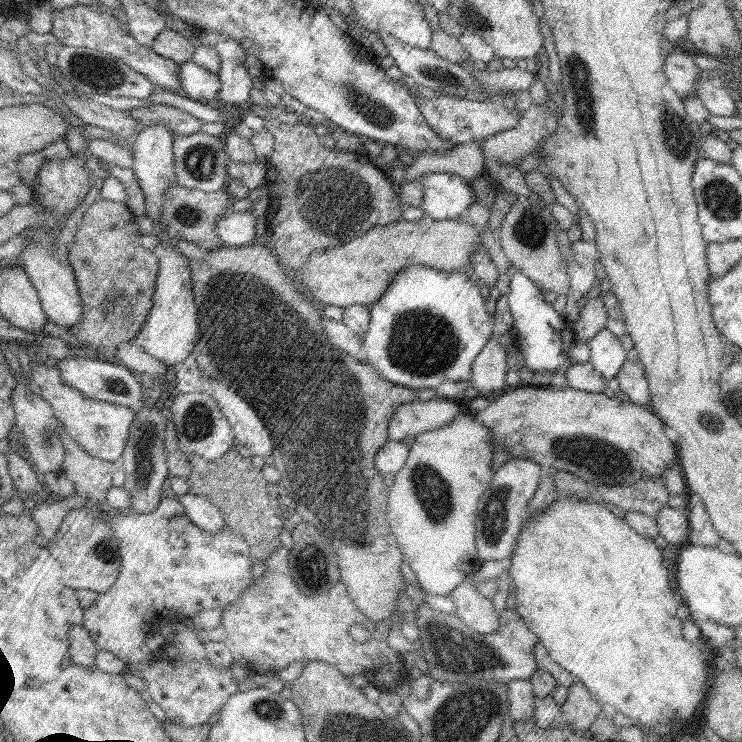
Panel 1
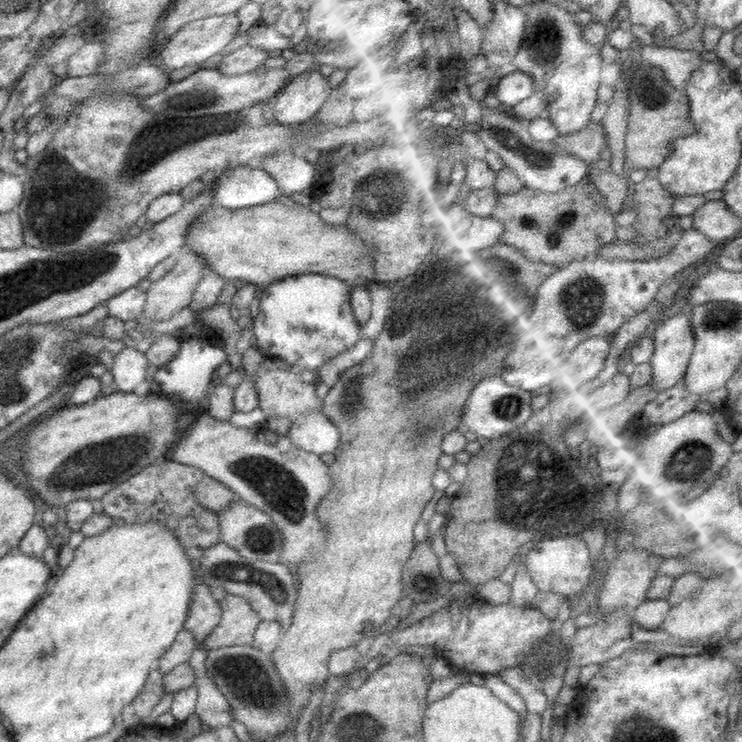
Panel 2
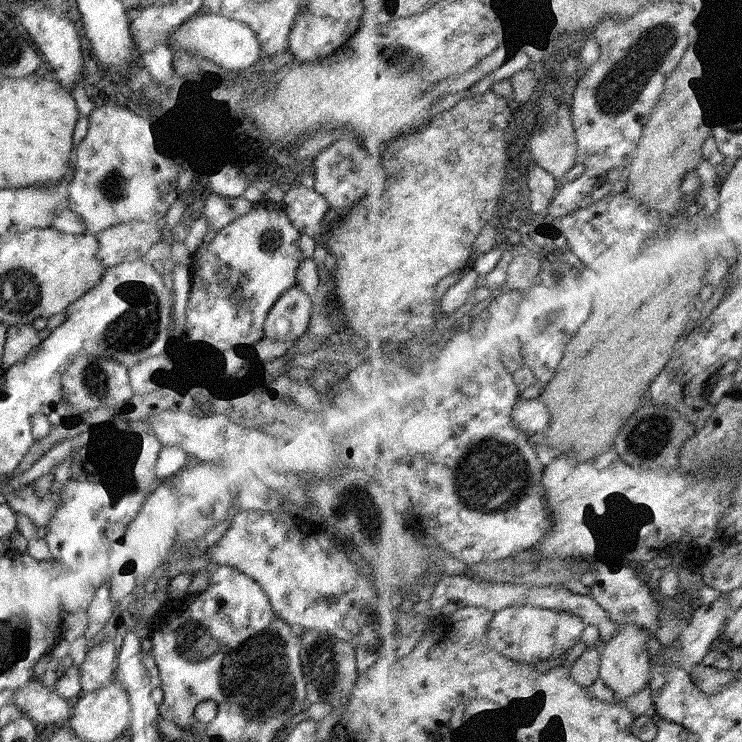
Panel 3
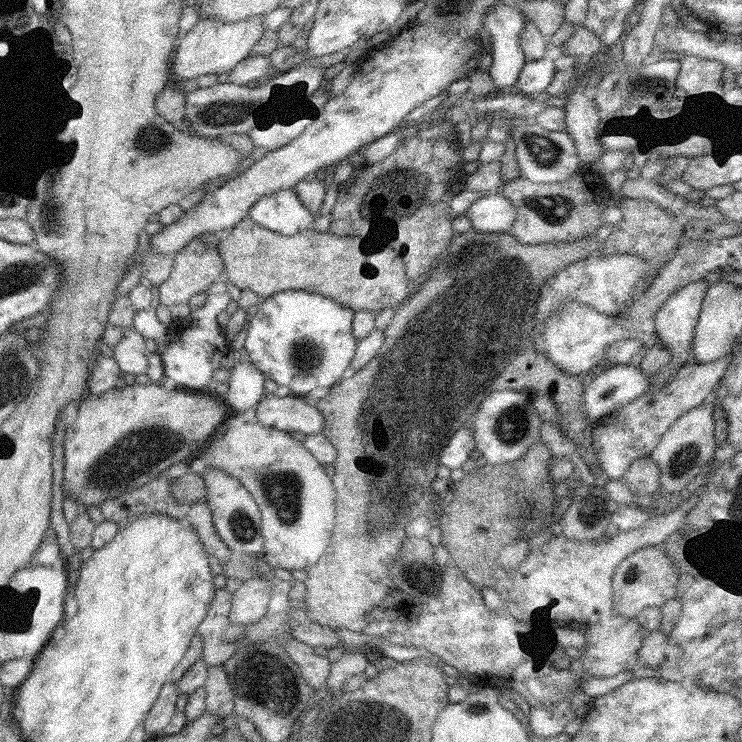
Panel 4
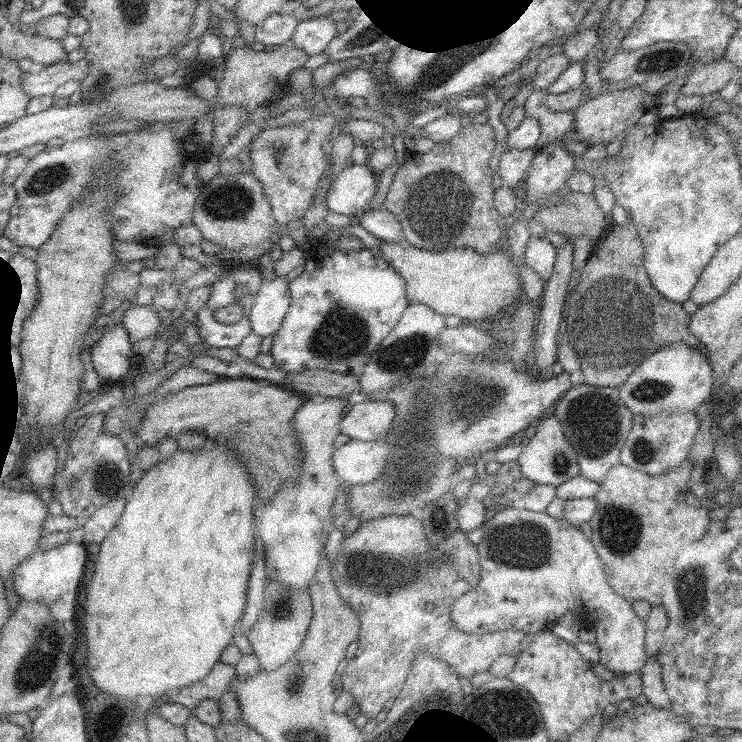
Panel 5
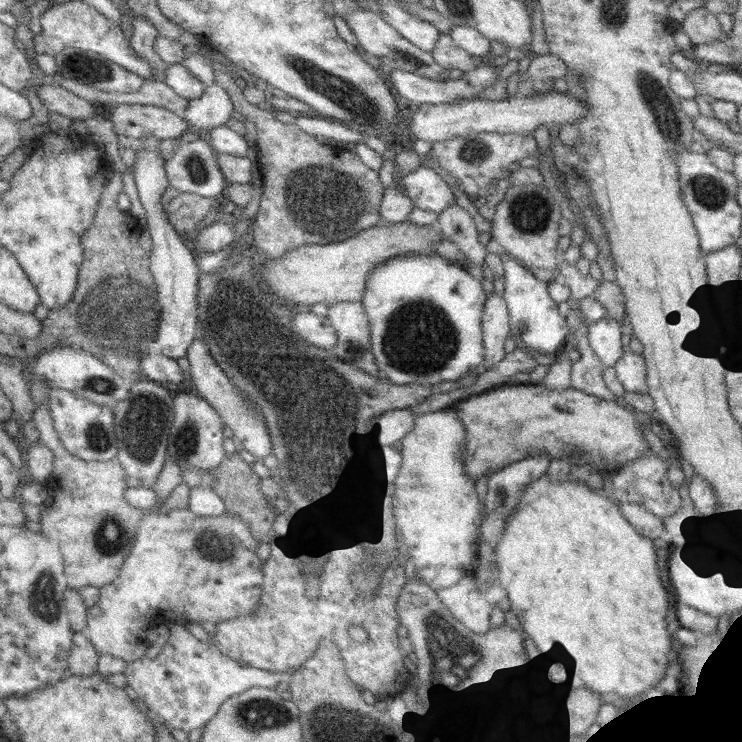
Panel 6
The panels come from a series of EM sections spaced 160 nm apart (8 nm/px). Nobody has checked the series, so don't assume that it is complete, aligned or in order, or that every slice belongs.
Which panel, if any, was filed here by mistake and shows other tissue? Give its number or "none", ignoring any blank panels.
3

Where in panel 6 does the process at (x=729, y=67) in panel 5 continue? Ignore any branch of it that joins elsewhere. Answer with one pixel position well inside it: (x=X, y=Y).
(x=58, y=99)

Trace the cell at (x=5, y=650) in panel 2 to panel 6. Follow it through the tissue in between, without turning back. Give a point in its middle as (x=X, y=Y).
(x=582, y=581)

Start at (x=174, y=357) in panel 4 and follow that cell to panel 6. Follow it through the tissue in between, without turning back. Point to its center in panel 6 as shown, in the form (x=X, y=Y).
(x=528, y=298)

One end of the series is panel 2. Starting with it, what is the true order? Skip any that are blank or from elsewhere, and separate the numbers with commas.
2, 4, 1, 6, 5

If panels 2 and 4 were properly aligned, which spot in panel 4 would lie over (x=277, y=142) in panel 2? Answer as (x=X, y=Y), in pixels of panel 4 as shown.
(x=277, y=164)

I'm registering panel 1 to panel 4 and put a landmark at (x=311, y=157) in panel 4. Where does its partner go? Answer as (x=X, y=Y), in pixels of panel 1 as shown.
(x=426, y=146)

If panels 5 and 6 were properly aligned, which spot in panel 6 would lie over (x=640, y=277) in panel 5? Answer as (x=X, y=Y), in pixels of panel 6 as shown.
(x=87, y=273)

